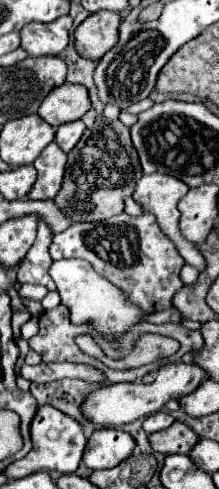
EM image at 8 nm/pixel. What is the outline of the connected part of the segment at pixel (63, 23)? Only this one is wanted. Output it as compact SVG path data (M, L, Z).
M60 16L50 24L28 24L20 30L22 48L30 56L56 56L68 46L70 16Z

